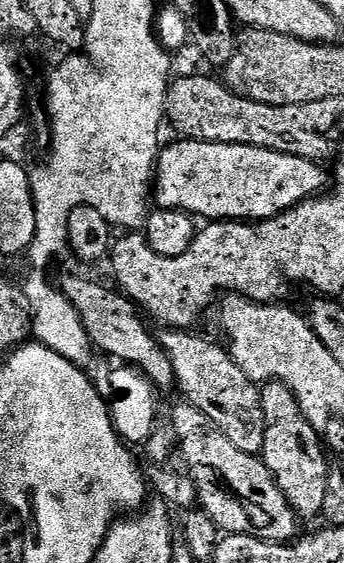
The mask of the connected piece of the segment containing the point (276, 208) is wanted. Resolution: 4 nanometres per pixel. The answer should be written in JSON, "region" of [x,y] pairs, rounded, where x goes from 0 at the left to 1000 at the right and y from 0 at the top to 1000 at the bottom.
{"region":[[[567,247],[515,250],[497,261],[474,259],[468,263],[459,288],[453,291],[453,330],[445,334],[442,346],[459,368],[500,371],[503,375],[535,375],[555,385],[573,385],[587,393],[759,393],[788,389],[837,371],[849,371],[866,361],[881,361],[890,353],[916,352],[951,330],[953,311],[936,306],[939,298],[927,291],[895,286],[884,279],[860,279],[837,272],[802,272],[791,265],[765,261],[735,261],[733,258],[686,258],[683,254],[584,254]]]}

